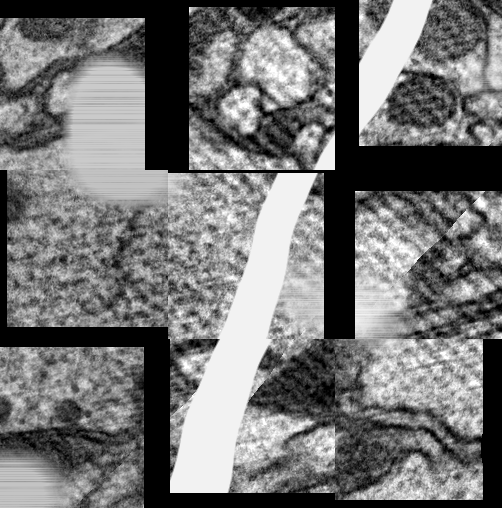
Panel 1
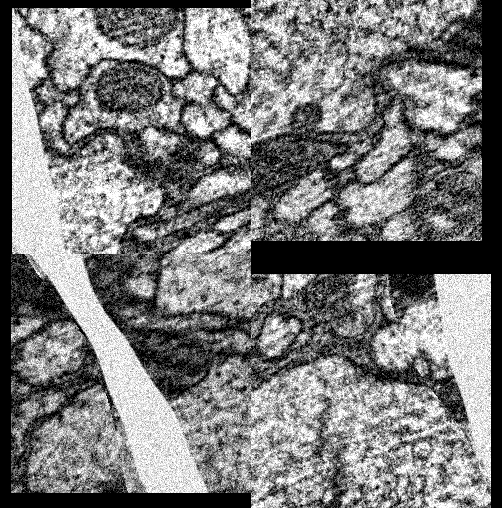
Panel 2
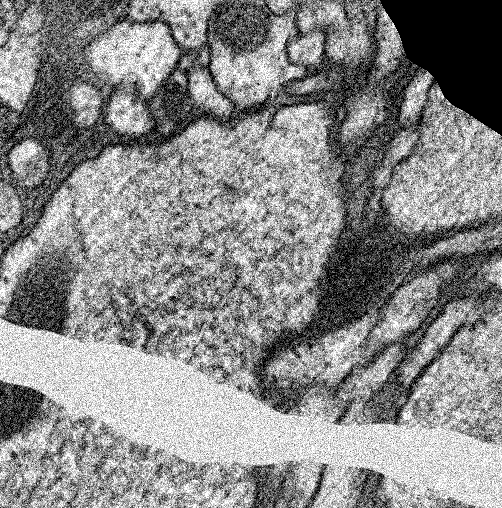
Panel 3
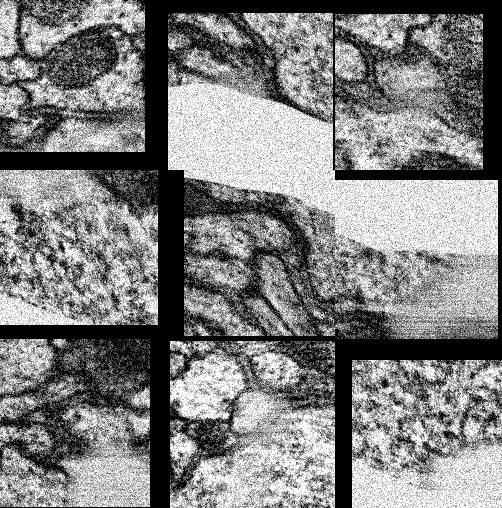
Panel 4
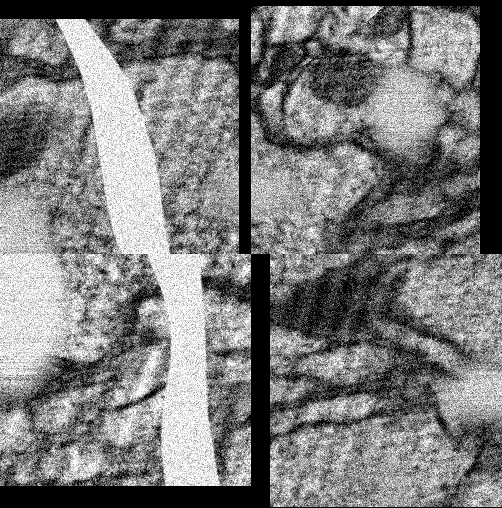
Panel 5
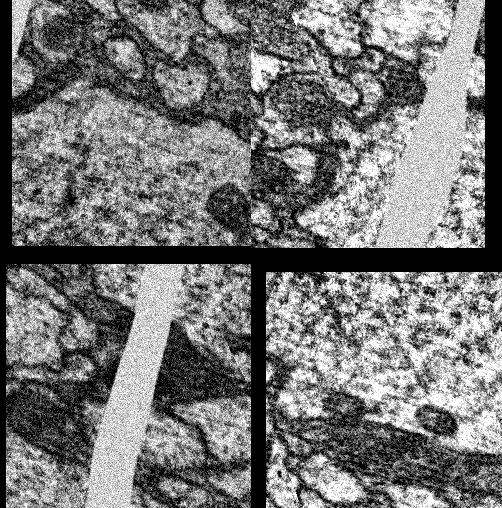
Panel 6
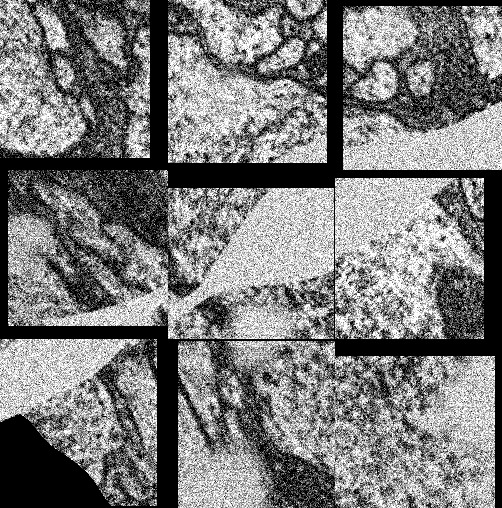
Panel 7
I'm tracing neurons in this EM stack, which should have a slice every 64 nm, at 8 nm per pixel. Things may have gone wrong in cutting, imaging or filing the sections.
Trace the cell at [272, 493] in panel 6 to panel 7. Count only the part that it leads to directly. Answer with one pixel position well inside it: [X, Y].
[194, 365]

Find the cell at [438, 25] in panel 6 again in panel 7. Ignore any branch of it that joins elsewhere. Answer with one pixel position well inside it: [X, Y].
[381, 34]

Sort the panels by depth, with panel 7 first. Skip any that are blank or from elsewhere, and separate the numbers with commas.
7, 3, 5, 4, 1, 2, 6

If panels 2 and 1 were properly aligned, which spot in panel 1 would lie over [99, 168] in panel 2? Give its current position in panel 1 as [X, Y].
[374, 225]

